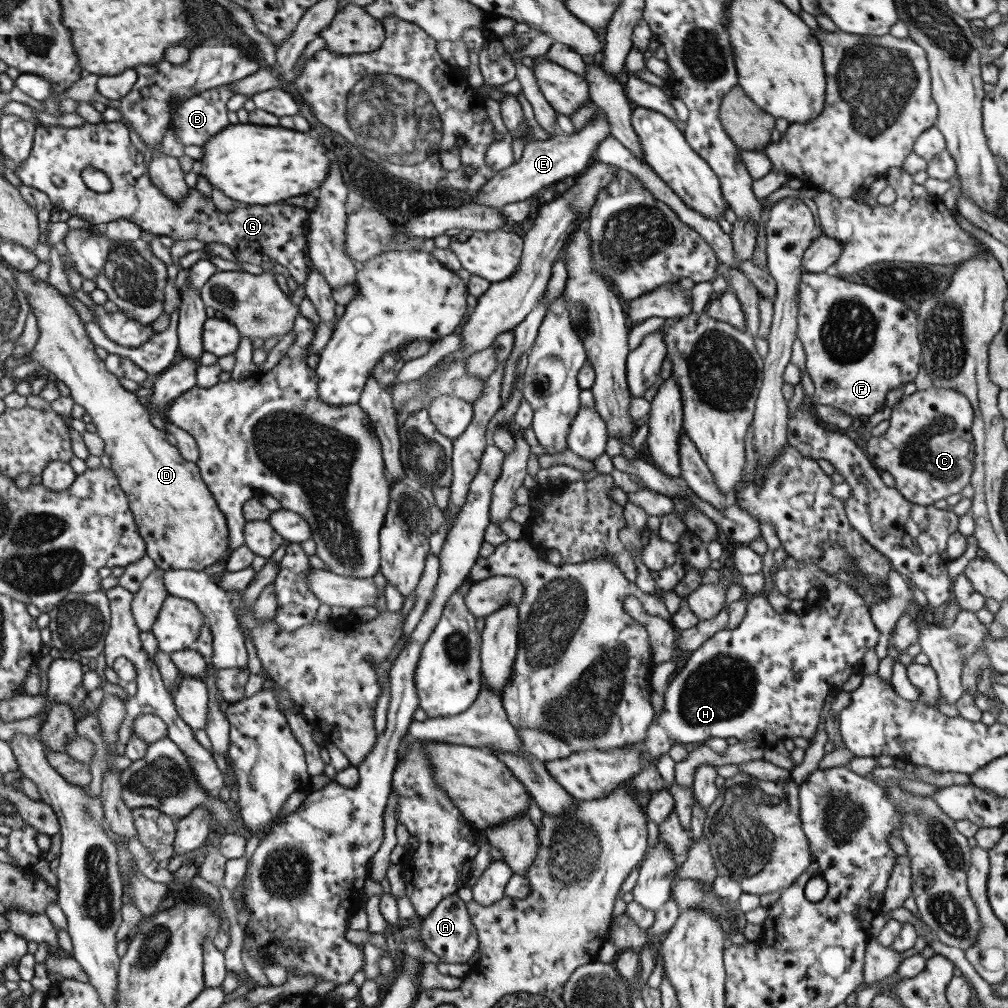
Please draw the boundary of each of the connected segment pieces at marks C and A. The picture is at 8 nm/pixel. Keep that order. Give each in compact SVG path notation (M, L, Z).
M929 386L923 390L916 390L893 405L888 428L883 434L867 440L866 457L877 470L888 472L893 477L895 488L905 500L916 505L932 505L936 500L957 494L964 486L970 484L974 458L974 444L970 433L972 414L967 398L952 388Z
M455 893L442 898L420 921L418 929L421 940L441 962L447 964L463 964L478 950L476 928L470 921L469 913L463 901Z

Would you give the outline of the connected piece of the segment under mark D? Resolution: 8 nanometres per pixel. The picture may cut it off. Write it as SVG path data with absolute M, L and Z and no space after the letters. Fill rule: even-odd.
M9 269L36 320L38 337L27 356L51 372L56 380L61 380L69 389L69 396L74 403L82 406L84 412L90 416L97 436L103 440L103 452L109 458L110 469L127 497L137 532L145 544L145 555L161 571L199 572L221 560L227 562L231 552L227 553L229 544L226 520L202 481L196 463L185 460L178 453L176 444L167 436L165 430L161 431L151 425L148 409L137 401L135 393L123 389L117 377L105 369L104 361L95 355L94 344L84 324L77 317L77 312L61 297L60 292L45 281L34 281L29 271Z

